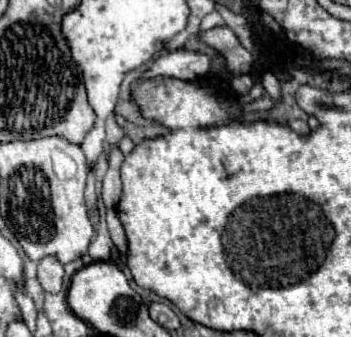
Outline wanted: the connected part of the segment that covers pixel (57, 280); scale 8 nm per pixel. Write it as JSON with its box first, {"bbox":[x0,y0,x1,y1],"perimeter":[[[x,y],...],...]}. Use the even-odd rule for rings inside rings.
{"bbox":[38,257,64,293],"perimeter":[[[44,257],[38,263],[38,281],[48,293],[58,293],[62,289],[62,277],[64,277],[64,267],[58,259],[54,257]]]}

